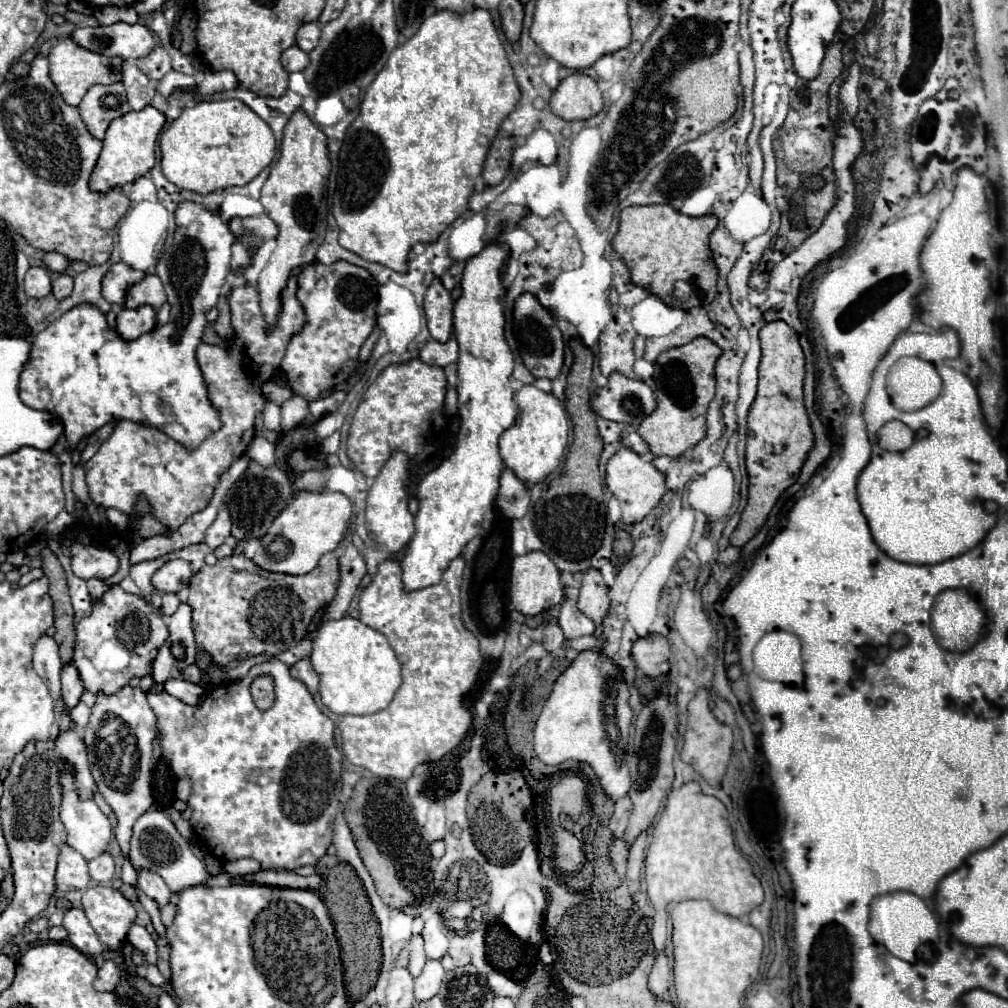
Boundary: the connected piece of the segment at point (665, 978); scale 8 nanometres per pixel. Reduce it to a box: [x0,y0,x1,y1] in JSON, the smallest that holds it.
[650,954,670,998]

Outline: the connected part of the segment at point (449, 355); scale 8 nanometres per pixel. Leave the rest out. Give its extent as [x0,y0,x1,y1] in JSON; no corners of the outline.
[420,336,458,368]

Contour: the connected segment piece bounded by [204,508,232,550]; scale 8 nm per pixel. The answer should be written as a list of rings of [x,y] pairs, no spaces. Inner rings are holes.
[[[222,508],[222,510],[218,512],[214,524],[206,530],[206,538],[204,538],[204,542],[206,542],[212,550],[216,550],[216,548],[218,548],[220,544],[224,544],[224,540],[230,536],[230,526],[232,526],[232,522],[230,522],[230,514],[228,514],[226,508]]]

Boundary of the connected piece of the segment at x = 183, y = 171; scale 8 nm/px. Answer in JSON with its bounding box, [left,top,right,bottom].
[160,100,276,194]

